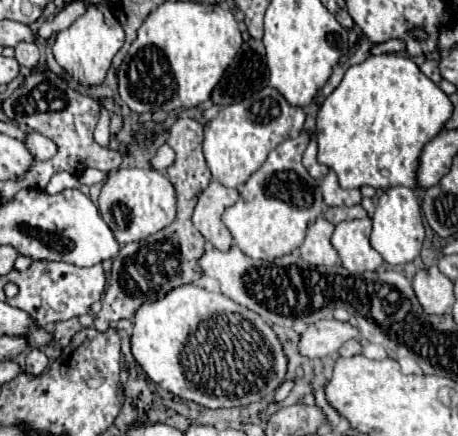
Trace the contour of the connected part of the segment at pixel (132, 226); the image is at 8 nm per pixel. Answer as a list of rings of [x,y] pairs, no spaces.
[[[119,168],[111,172],[99,194],[99,212],[119,244],[145,240],[169,226],[175,218],[175,188],[165,174],[153,168]]]

